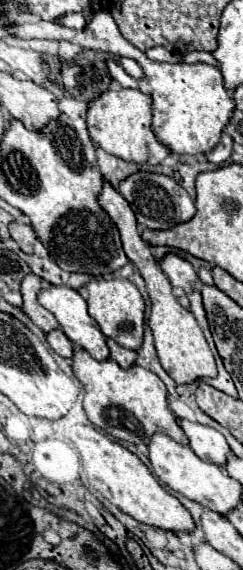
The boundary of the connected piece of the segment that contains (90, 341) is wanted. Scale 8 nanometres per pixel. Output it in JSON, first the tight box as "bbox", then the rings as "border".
{"bbox":[38,285,110,361],"border":[[[52,285],[40,291],[38,301],[58,319],[60,329],[74,345],[86,349],[96,361],[110,359],[106,337],[98,329],[96,319],[88,313],[88,303],[78,291],[64,285]]]}

